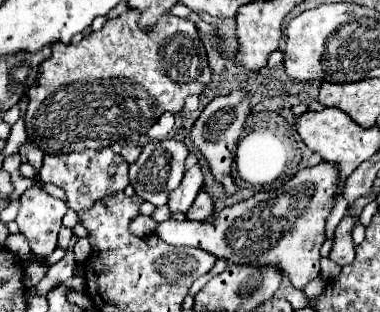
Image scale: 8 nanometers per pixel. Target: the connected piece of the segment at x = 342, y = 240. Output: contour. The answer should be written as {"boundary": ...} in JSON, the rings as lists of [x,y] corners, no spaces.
{"boundary":[[[345,214],[345,218],[339,222],[339,226],[335,228],[335,238],[333,238],[333,248],[329,258],[333,262],[337,262],[339,266],[349,264],[355,258],[355,244],[351,238],[353,228],[359,224],[359,218],[355,214]]]}

